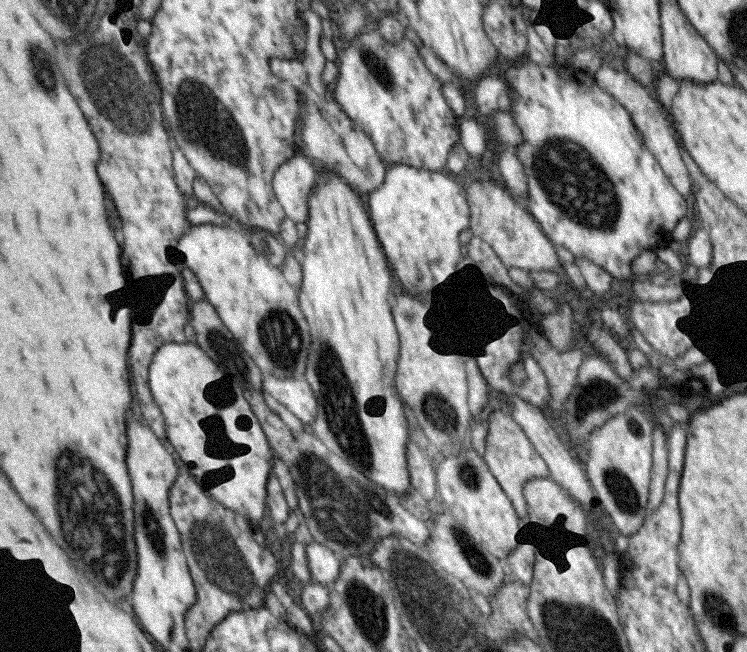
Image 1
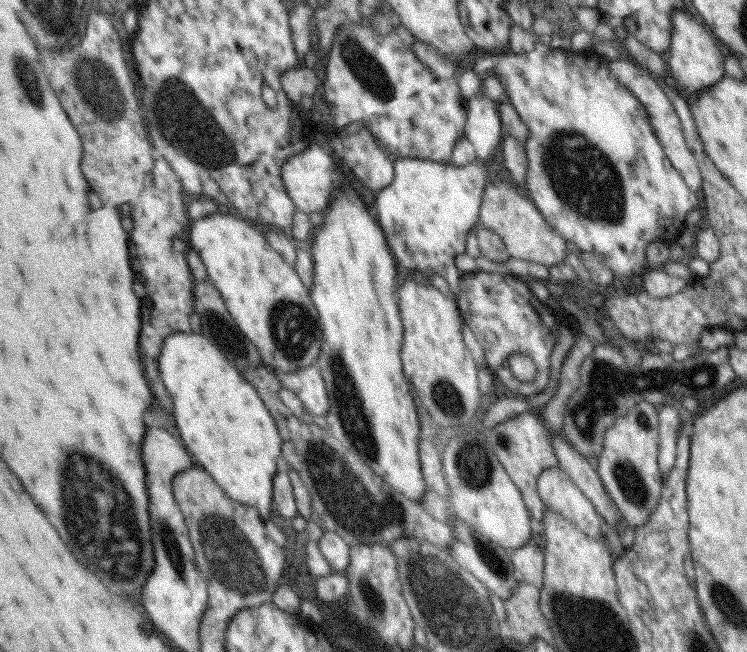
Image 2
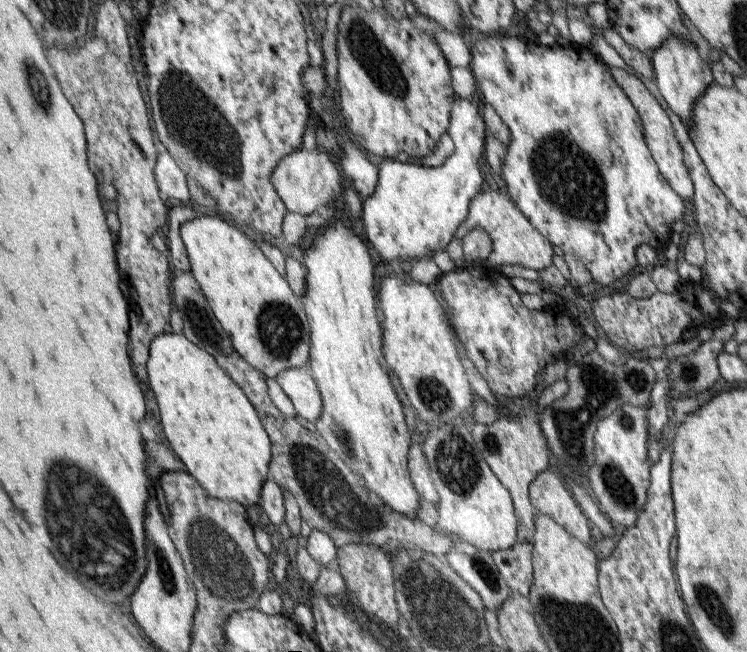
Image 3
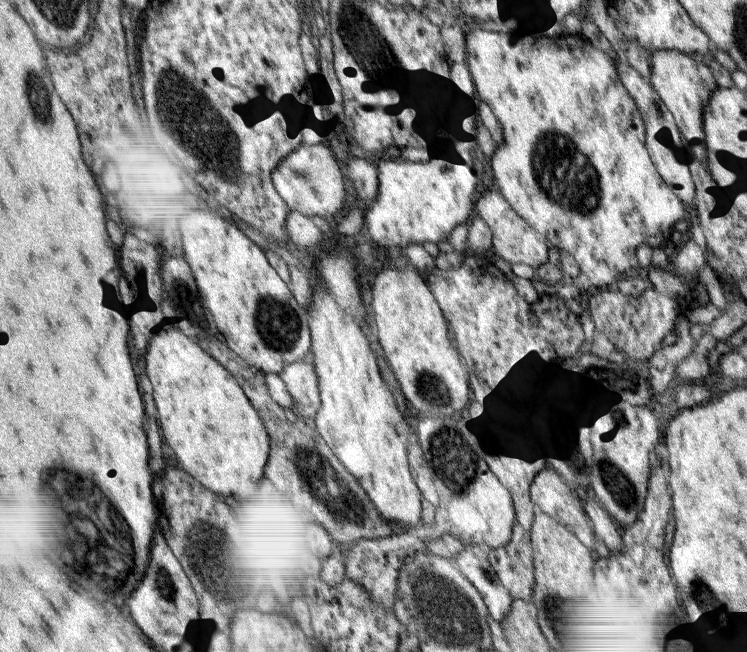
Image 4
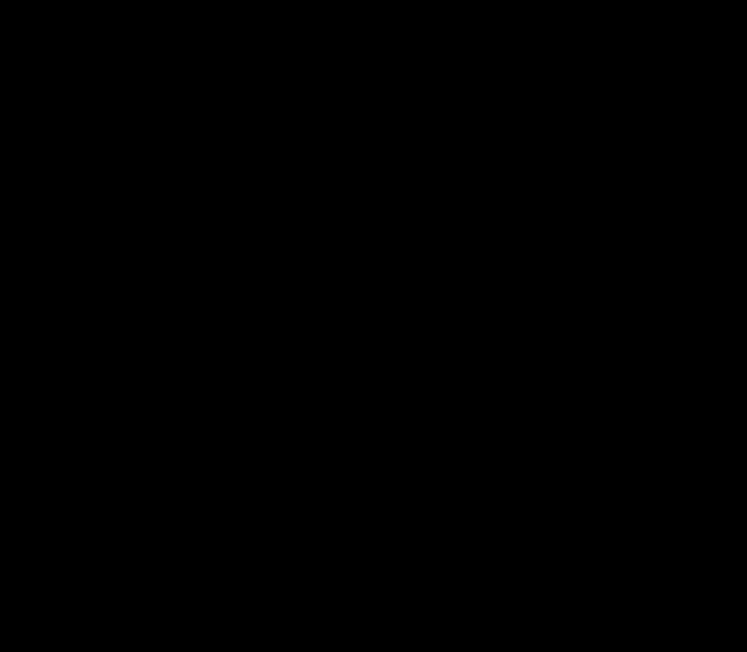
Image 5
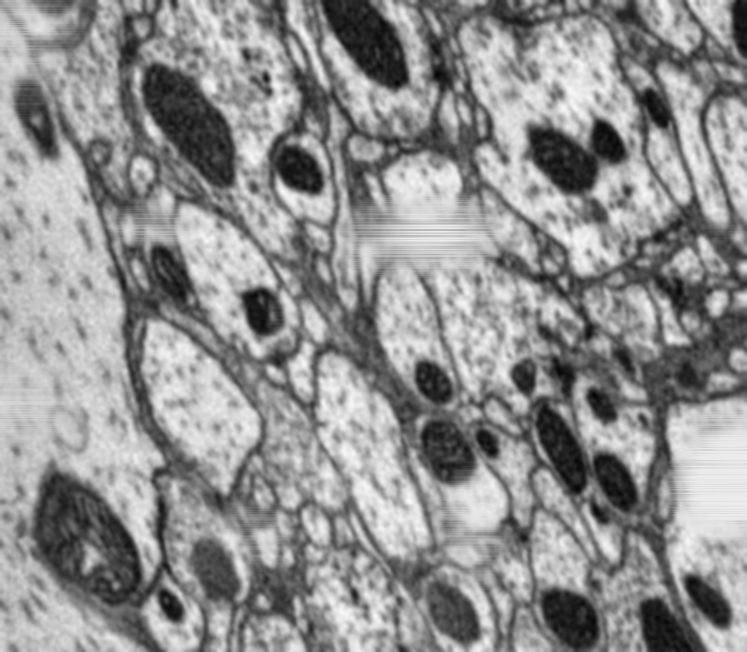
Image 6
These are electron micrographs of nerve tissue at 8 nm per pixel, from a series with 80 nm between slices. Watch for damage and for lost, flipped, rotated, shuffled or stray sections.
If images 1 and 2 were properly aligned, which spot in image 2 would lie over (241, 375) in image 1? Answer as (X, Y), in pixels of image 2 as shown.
(252, 370)

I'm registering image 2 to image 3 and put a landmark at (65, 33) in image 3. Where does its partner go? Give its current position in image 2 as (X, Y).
(54, 38)

